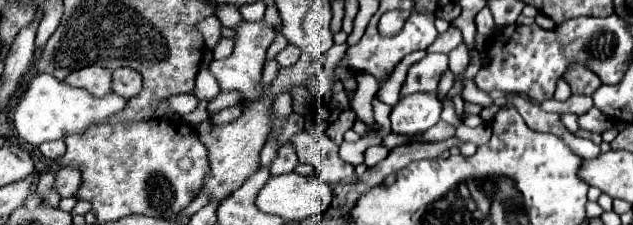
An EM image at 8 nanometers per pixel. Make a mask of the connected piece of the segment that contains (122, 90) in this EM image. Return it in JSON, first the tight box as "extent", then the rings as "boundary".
{"extent":[112,68,142,100],"boundary":[[[116,68],[112,72],[112,90],[130,100],[142,90],[142,76],[134,68]]]}

